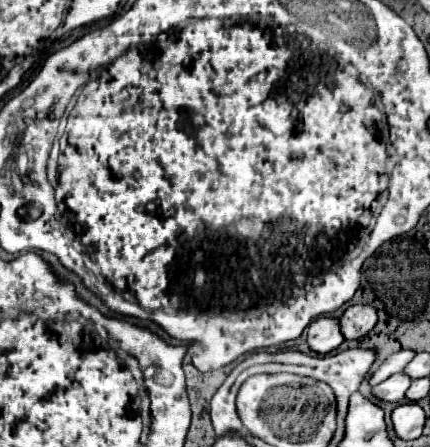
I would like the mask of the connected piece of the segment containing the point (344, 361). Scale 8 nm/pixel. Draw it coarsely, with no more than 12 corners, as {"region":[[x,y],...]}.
{"region":[[359,346],[287,372],[325,380],[337,396],[337,422],[367,378],[375,350]]}

